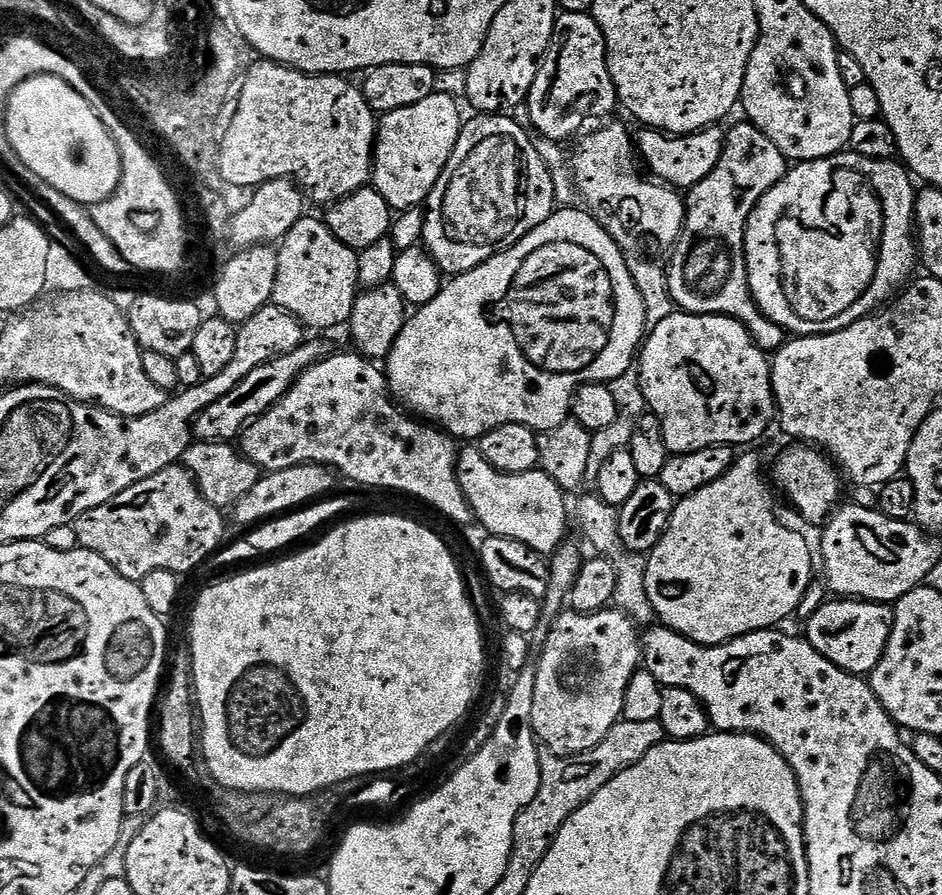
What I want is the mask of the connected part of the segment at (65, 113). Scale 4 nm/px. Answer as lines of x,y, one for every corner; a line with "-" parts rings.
30,76
21,79
11,96
8,97
6,118
2,123
6,126
6,134
10,138
10,146
14,146
18,158
22,158
22,162
26,162
26,166
30,166
30,170
34,174
38,174
38,178
42,178
44,183
54,186
54,190
66,194
66,198
75,200
77,204
81,206
101,204
104,200
111,198
116,187
120,185
120,151
114,142
114,138
106,130
106,126
98,118
98,114
94,114
90,102
86,102
86,98
82,98
82,94
75,92
60,76

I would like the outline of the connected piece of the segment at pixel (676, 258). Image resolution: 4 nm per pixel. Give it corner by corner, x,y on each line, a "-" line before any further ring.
743,123
727,129
718,166
687,193
684,229
666,264
668,289
679,311
693,312
695,316
734,318
746,326
765,354
774,354
786,343
786,333
762,314
752,296
744,239
750,214
760,199
790,171
790,162
755,124

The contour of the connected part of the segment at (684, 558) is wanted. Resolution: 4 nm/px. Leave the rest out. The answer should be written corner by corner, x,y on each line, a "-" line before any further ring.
752,450
745,452
748,452
745,456
737,455
733,459
730,470
726,470
718,482
702,486
702,490
677,503
668,528
646,556
644,592
649,606
660,619
657,621
699,644
724,644
751,632
783,625
780,623
795,613
798,602
802,602
802,594
806,594
814,579
813,545
811,548
802,533
787,528
776,517
776,508
768,493
766,468
760,465

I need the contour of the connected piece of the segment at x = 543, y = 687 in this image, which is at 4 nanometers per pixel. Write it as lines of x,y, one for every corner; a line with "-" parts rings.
565,610
560,613
559,618
551,621
548,632
548,641
544,644
544,649
540,652
540,660
536,665
536,681
534,682
534,714
532,715
532,728
536,731
537,741
547,751
552,752
556,756
571,758
580,756
583,752
590,751
594,746
598,746
602,742
602,738
606,738
606,734
610,734
610,730
615,724
620,723
624,715
624,703
626,702
626,686
630,686
630,678
634,678
634,674
638,671
642,664
642,636
632,625
632,620
624,612
612,612
613,610
605,610
602,612
573,612

